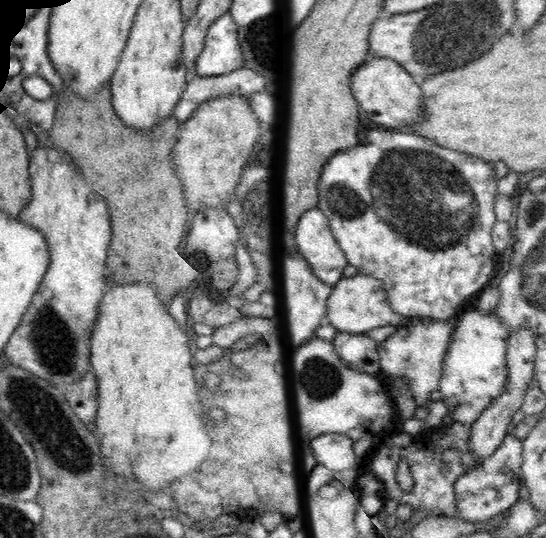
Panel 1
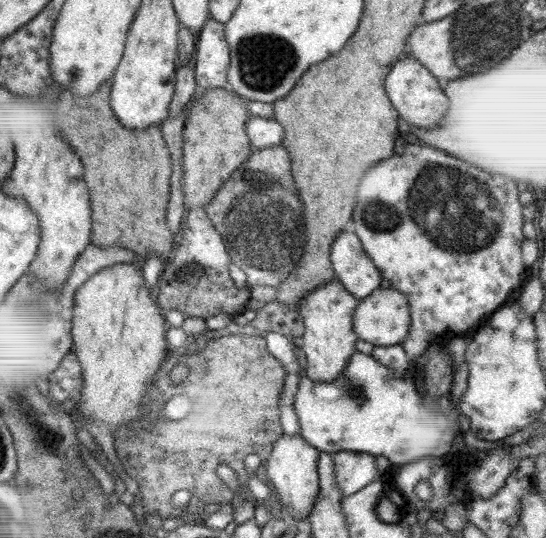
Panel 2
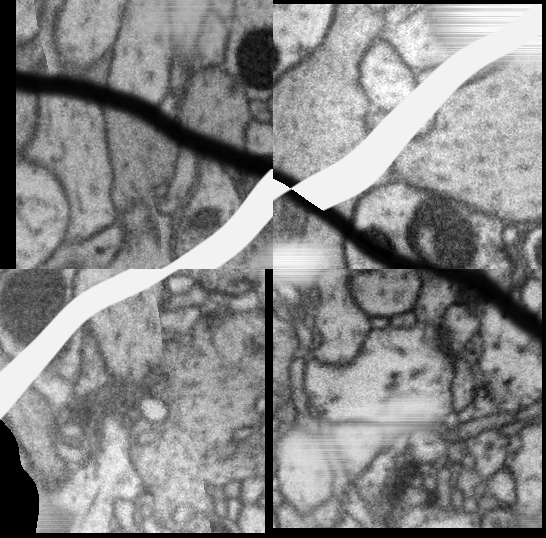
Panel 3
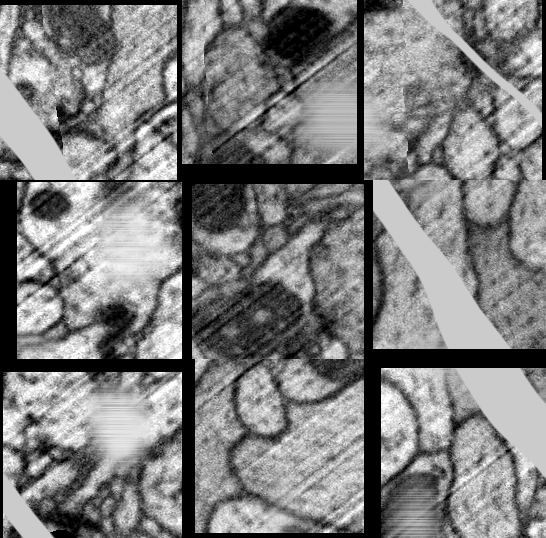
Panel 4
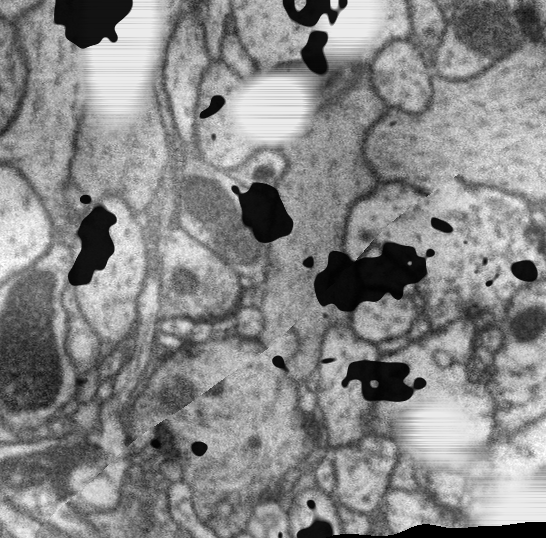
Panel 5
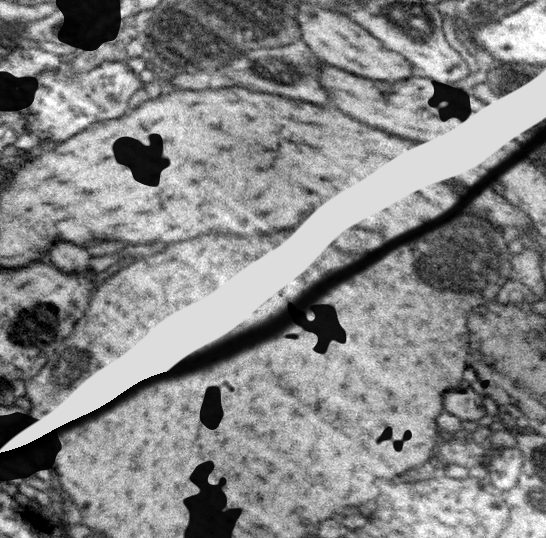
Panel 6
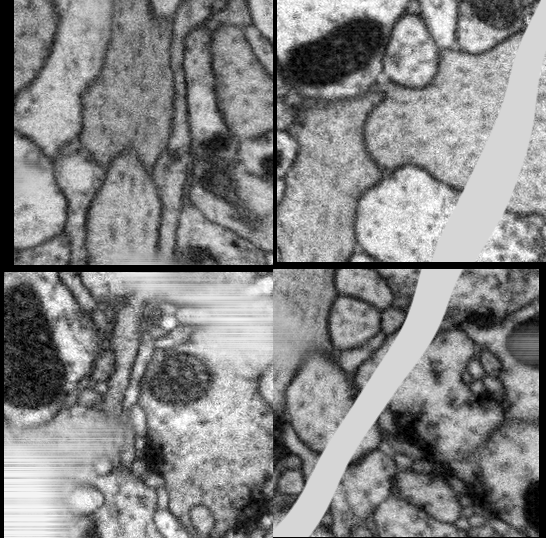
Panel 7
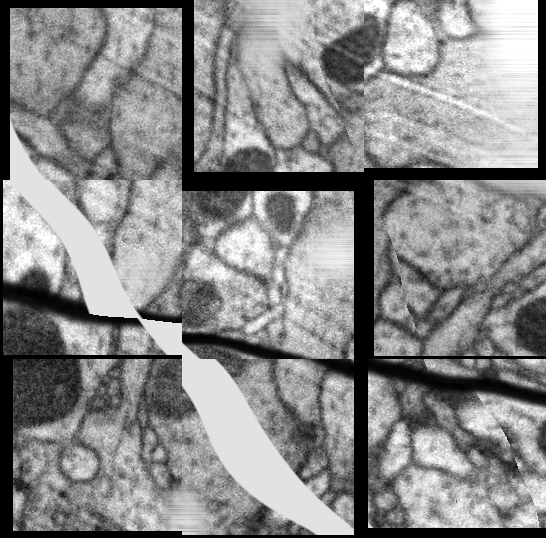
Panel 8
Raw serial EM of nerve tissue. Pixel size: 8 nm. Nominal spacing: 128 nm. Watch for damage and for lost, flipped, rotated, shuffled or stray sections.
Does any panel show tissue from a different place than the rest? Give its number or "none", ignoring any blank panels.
6

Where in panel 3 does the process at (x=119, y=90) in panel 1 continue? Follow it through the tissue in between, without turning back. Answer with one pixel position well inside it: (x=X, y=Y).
(x=143, y=56)

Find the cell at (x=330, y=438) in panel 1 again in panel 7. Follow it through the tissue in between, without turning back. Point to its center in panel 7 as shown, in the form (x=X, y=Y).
(x=356, y=490)

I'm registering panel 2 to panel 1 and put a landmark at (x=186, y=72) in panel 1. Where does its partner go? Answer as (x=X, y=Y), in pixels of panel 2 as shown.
(x=177, y=86)

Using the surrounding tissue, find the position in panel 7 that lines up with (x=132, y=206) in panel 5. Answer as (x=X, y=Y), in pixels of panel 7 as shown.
(x=139, y=182)

